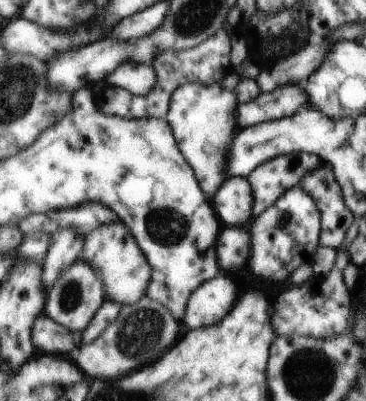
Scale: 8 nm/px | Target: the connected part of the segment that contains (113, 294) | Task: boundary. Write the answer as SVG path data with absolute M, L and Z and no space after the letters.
M119 219L100 224L92 232L88 232L80 257L84 258L92 268L96 268L96 272L100 274L106 292L105 300L123 307L134 305L146 296L146 290L152 282L152 268L142 250L138 248L134 236L126 228L126 224L122 224Z

